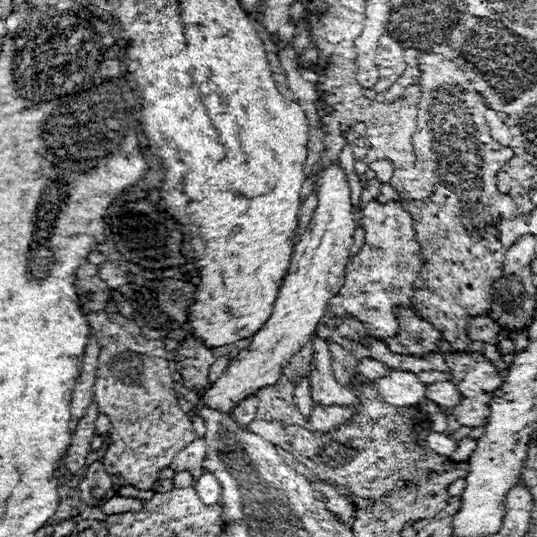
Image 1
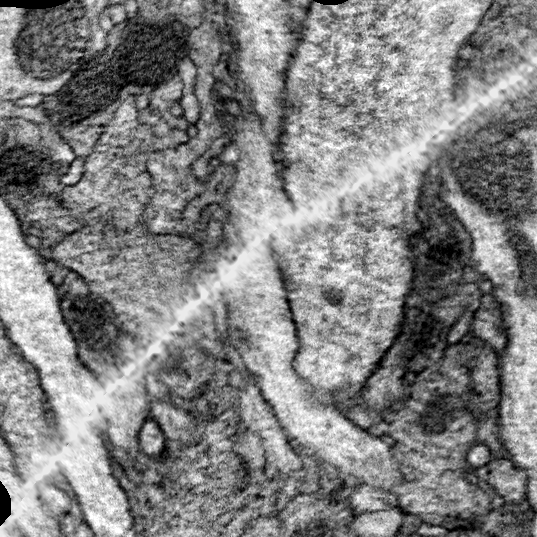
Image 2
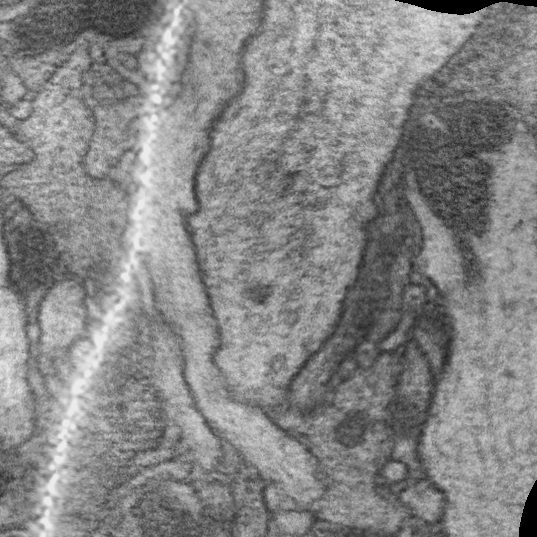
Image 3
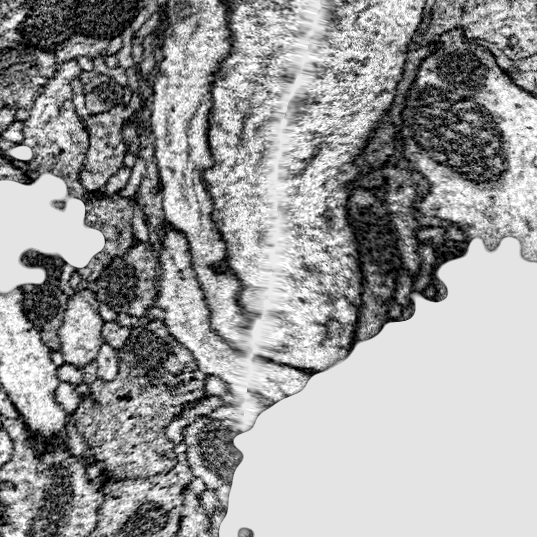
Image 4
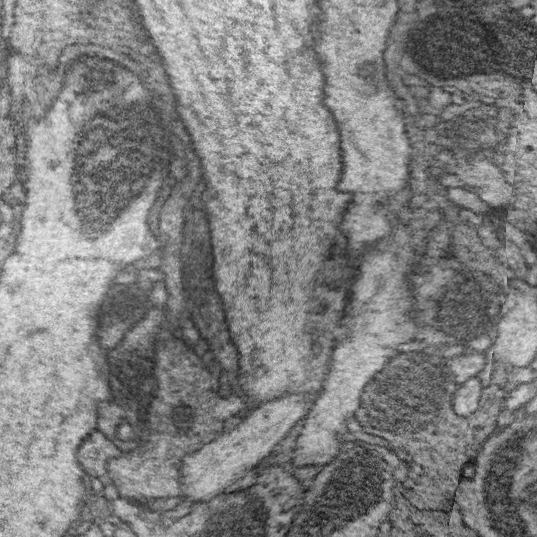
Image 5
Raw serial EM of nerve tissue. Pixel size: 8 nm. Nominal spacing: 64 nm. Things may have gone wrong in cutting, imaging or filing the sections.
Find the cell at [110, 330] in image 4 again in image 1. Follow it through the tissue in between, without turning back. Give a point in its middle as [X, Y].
[402, 388]

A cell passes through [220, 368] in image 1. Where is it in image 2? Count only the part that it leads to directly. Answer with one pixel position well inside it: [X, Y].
[361, 416]

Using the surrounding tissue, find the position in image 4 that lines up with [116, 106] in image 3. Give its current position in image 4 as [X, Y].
[108, 111]

